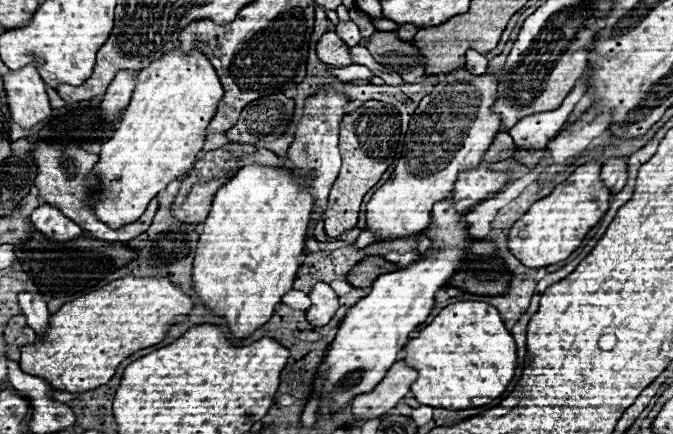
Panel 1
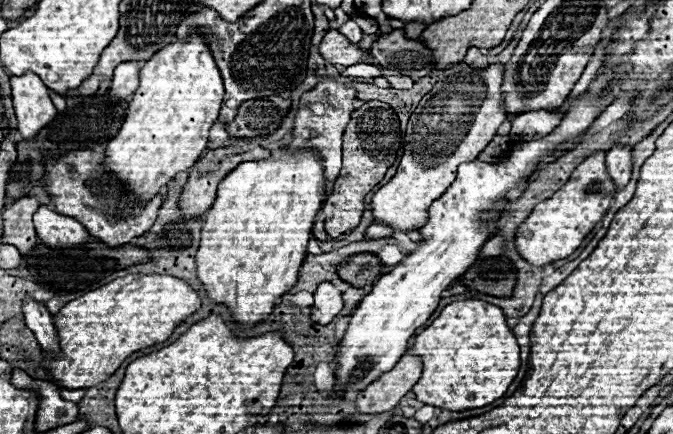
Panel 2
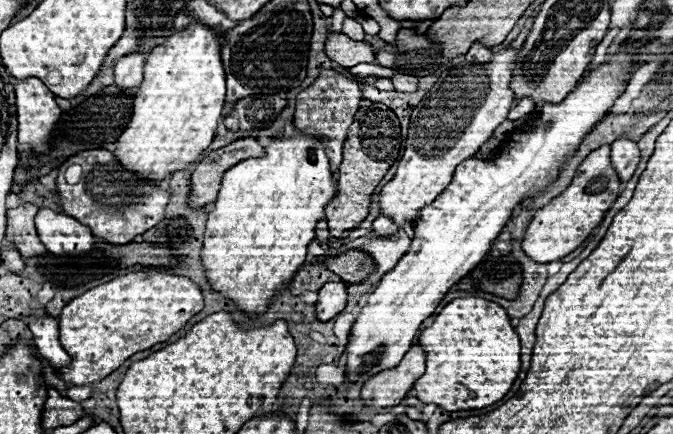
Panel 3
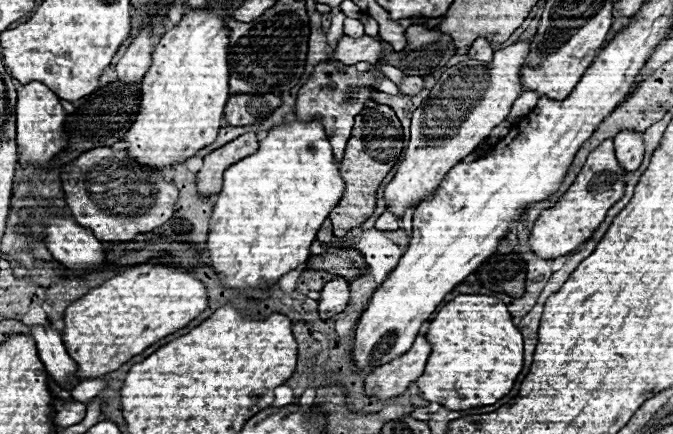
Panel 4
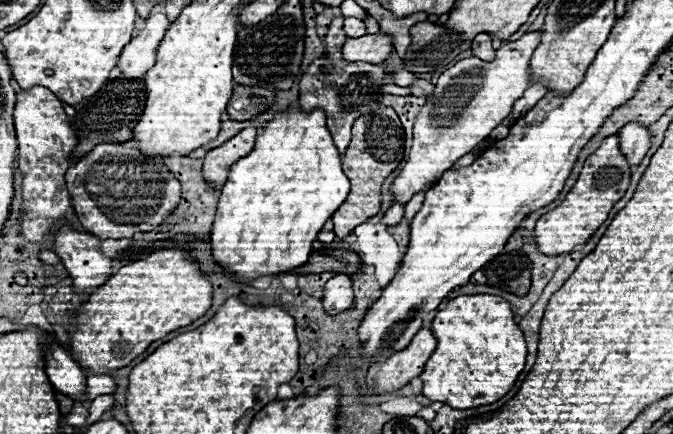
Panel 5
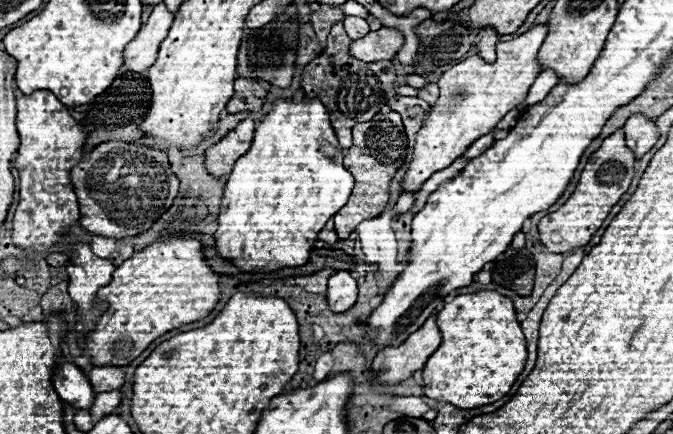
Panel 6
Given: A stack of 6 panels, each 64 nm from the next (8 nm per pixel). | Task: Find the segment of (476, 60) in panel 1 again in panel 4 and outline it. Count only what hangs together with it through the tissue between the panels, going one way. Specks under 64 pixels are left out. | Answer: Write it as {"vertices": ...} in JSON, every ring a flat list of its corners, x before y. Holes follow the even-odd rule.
{"vertices":[[476,38,474,44,468,50,468,56,474,58,474,60,480,60,480,62,492,60,492,54,494,54,494,50,492,50,492,46,486,38]]}

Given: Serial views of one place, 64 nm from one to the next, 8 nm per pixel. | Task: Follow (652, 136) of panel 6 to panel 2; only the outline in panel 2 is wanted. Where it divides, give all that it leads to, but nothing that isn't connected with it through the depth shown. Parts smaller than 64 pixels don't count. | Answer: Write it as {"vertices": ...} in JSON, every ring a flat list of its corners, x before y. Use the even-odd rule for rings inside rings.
{"vertices":[[612,146,608,150,608,172,612,172,612,180,616,180,616,186,622,188,628,184,632,174,632,146]]}

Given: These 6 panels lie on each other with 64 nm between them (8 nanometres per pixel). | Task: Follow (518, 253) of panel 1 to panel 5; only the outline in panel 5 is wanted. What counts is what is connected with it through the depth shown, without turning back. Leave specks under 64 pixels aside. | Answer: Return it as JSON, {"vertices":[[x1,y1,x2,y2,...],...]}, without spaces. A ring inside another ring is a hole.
{"vertices":[[618,134,608,136,602,146,588,156,580,178,576,180,574,188,568,192,566,200,546,212,538,222,536,222,536,244,540,252,548,256,560,256,560,254,570,254,576,246,586,244,588,238,600,228,600,224,608,218,608,212,612,206,624,196,630,184,630,174,632,166,628,164,626,156,620,152,620,140]]}

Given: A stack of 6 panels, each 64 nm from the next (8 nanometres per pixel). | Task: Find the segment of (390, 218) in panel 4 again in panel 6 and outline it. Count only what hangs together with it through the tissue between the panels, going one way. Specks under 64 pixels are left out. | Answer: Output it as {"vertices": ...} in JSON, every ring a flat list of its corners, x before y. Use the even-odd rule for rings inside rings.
{"vertices":[[414,190,414,192,402,192,400,198,398,198,398,204,396,204,396,210,398,212,408,212,412,208,412,204,414,204,414,194,416,192,418,190]]}

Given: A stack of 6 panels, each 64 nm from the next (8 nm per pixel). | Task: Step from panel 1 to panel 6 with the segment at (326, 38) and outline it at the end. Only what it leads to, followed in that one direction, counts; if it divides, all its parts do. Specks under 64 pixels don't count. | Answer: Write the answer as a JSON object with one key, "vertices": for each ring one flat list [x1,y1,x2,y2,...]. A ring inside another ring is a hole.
{"vertices":[[380,28,360,40,354,40,350,52,358,60,378,62,378,60,392,60,402,46,404,46,404,36,400,30]]}

